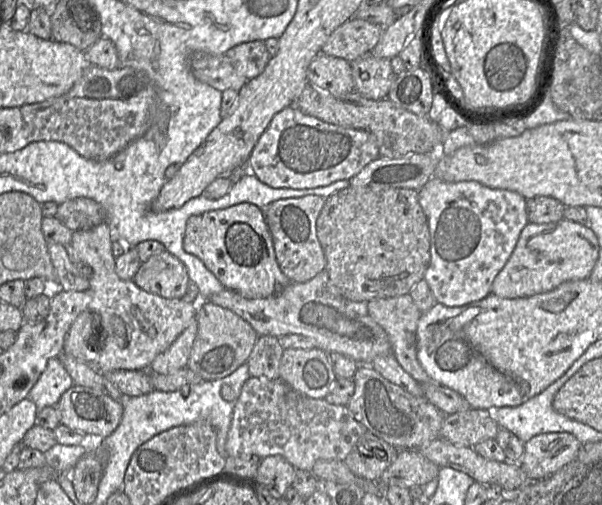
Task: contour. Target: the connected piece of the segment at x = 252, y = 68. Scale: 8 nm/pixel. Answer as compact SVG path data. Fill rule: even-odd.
M261 40L241 43L225 54L236 71L248 80L259 76L271 58L264 41Z

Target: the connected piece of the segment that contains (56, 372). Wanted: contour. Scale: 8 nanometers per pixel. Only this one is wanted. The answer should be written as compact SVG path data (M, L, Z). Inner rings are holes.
M58 357L50 358L39 379L28 393L28 398L36 405L37 411L55 406L60 397L74 385L70 375Z

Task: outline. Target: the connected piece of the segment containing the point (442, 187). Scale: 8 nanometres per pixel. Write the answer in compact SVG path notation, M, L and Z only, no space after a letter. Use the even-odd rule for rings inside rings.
M433 176L418 191L418 200L427 218L430 233L430 263L423 279L436 302L457 307L488 296L493 280L508 261L521 231L529 223L527 199L517 192L489 188L476 181L447 182Z

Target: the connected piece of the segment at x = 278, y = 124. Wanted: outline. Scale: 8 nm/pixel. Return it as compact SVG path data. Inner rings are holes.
M289 106L273 117L252 150L247 167L250 173L272 188L313 189L339 180L350 180L378 156L377 141L370 132L331 124Z

